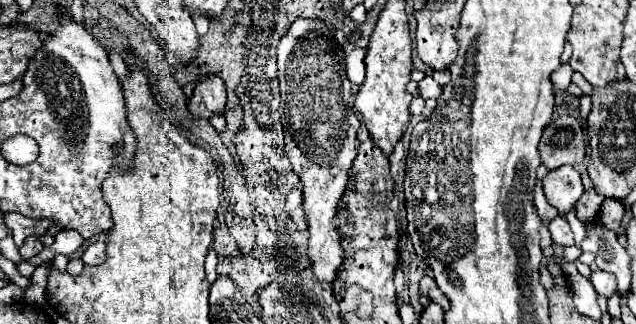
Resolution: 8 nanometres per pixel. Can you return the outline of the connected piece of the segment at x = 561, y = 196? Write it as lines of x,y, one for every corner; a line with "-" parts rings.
564,166
548,172
548,176
542,180
544,194
548,202
560,212
566,214
574,208
576,200
582,196
584,186
580,180
580,174
574,166

